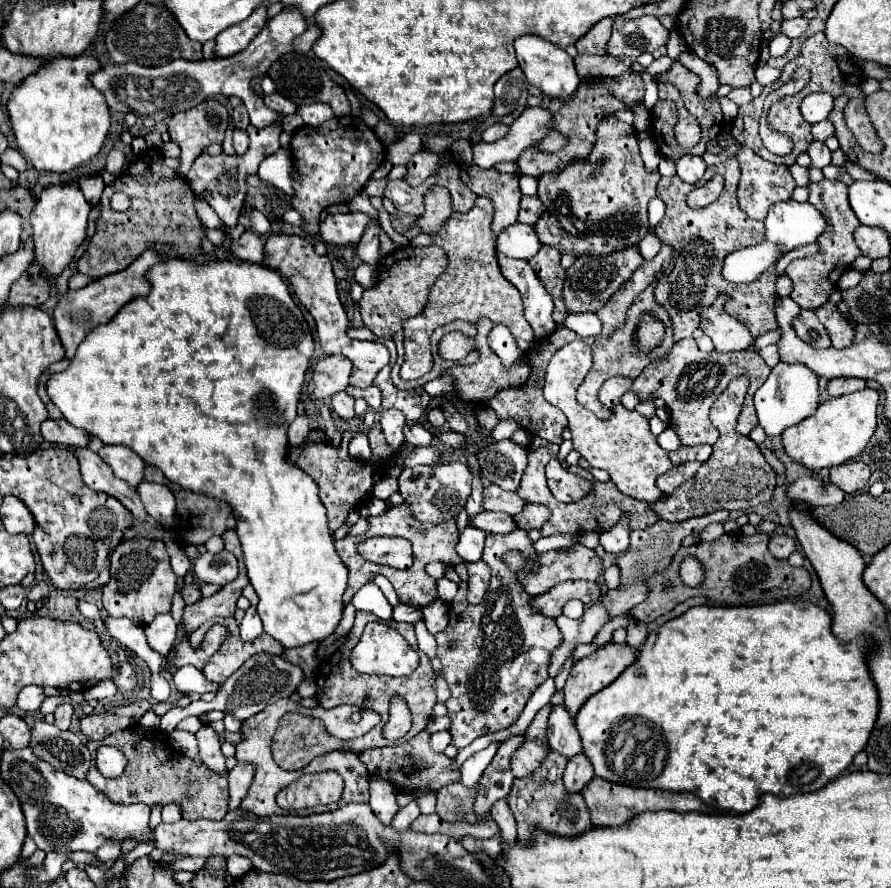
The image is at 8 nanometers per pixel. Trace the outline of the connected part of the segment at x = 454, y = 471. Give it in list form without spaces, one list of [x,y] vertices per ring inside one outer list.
[[[461,461],[441,463],[441,465],[419,465],[413,469],[403,469],[399,477],[399,491],[405,497],[405,503],[411,507],[413,517],[419,521],[441,523],[455,519],[457,513],[465,507],[465,501],[471,493],[473,473]]]

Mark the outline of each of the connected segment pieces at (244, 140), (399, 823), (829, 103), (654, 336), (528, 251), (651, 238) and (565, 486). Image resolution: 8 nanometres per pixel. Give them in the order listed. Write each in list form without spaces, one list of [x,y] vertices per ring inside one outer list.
[[[235,129],[235,133],[233,133],[233,147],[235,147],[235,153],[237,153],[237,155],[244,155],[248,146],[249,137],[247,131]]]
[[[413,799],[407,807],[401,807],[399,809],[399,813],[393,817],[393,821],[391,821],[391,827],[393,829],[399,829],[399,833],[403,831],[403,829],[409,829],[409,825],[415,821],[419,817],[419,807],[417,807],[417,801]]]
[[[813,93],[801,101],[801,113],[805,121],[811,125],[827,119],[831,109],[833,109],[833,97],[829,93]]]
[[[643,313],[641,319],[639,319],[635,335],[637,335],[637,341],[635,341],[635,351],[637,353],[655,351],[659,347],[659,343],[663,341],[665,323],[651,313]]]
[[[523,223],[509,225],[497,237],[497,251],[515,259],[531,259],[539,251],[539,247],[541,243],[537,239],[535,229]]]
[[[647,233],[647,237],[643,237],[643,241],[639,241],[639,251],[645,259],[651,259],[653,253],[657,253],[661,249],[661,239],[655,237],[653,233]]]
[[[553,459],[547,465],[547,483],[557,501],[577,501],[581,499],[587,491],[591,491],[589,483],[579,477],[567,473],[563,467],[557,467],[557,459]]]

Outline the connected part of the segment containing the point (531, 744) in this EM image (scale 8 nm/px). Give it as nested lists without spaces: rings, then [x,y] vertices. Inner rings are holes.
[[[545,705],[539,713],[537,719],[531,721],[527,729],[527,741],[515,753],[511,755],[511,771],[515,777],[527,777],[531,775],[545,759],[547,753],[547,715],[551,707]]]

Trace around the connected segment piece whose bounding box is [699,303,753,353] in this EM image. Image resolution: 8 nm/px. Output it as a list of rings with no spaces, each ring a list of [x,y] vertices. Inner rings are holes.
[[[715,303],[703,311],[701,325],[705,335],[711,337],[717,351],[741,351],[753,343],[747,327],[739,323],[735,317],[727,315],[721,303]]]

